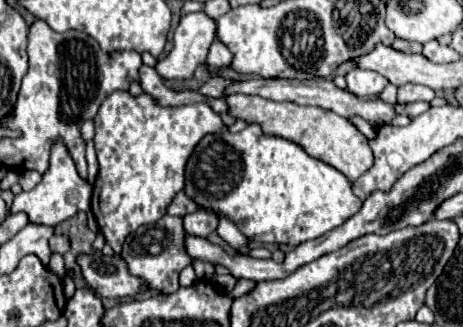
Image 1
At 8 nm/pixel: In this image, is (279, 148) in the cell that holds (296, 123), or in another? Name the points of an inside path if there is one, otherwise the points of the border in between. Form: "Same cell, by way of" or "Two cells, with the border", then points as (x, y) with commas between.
Two cells, with the border (248, 124), (260, 125), (264, 135), (283, 137), (288, 139), (288, 141), (297, 143), (310, 157), (314, 157), (314, 159), (323, 161), (333, 167)

